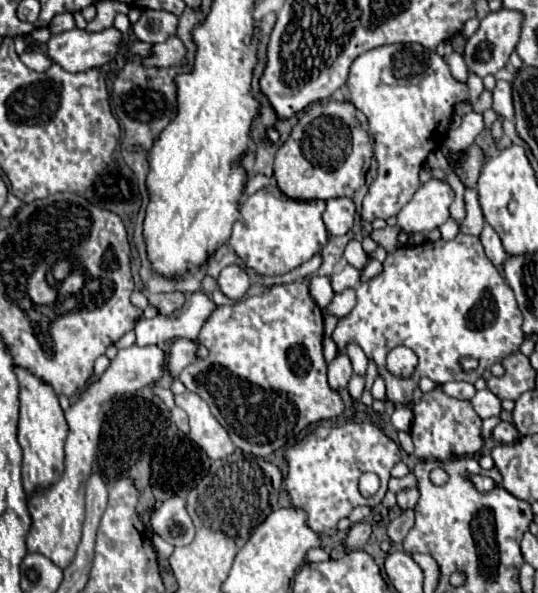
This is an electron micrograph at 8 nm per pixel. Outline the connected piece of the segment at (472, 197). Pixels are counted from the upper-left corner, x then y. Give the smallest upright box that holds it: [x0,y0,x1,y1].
[460,188,484,236]

